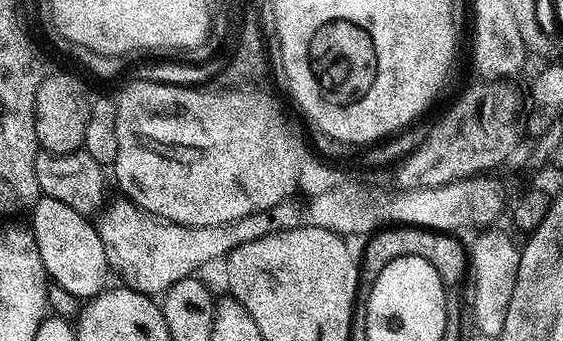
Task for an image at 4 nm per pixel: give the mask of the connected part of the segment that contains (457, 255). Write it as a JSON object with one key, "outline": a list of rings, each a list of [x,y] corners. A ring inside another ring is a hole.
{"outline":[[[396,225],[380,228],[372,232],[366,238],[367,246],[361,253],[361,264],[359,267],[359,292],[360,298],[366,299],[369,291],[373,291],[373,283],[377,283],[377,275],[393,263],[393,259],[404,257],[405,255],[417,255],[421,259],[429,259],[433,267],[437,267],[437,275],[441,275],[443,284],[448,287],[459,285],[463,281],[463,276],[469,273],[469,253],[458,241],[458,236],[447,231],[436,231],[434,229],[420,229],[418,225]]]}

